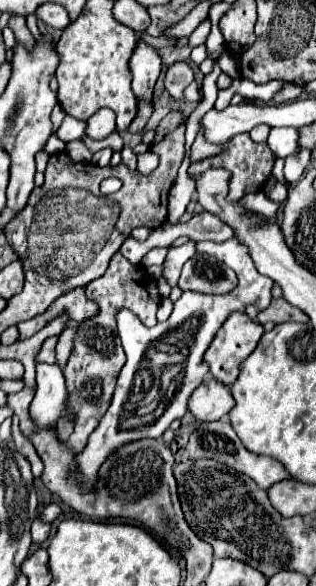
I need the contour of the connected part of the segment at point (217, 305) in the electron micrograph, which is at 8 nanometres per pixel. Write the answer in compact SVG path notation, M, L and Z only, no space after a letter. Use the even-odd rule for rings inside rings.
M226 239L222 243L200 241L196 243L196 249L200 253L220 259L230 269L234 269L240 283L232 293L226 295L182 293L182 297L174 303L172 315L156 327L142 325L142 321L132 311L118 313L118 331L126 351L126 365L118 375L110 409L90 435L84 451L78 455L84 487L92 487L96 483L96 473L106 461L106 455L114 451L114 447L122 447L122 443L134 439L162 437L162 433L170 427L174 419L184 417L192 391L208 375L208 365L204 363L202 355L214 339L214 333L232 311L244 311L246 305L264 309L272 301L272 281L256 271L254 261L246 251L246 245L238 243L236 239ZM172 367L182 367L182 373L172 373Z

